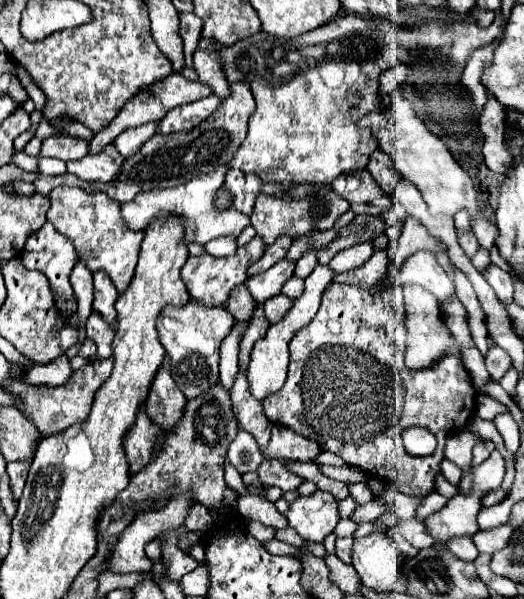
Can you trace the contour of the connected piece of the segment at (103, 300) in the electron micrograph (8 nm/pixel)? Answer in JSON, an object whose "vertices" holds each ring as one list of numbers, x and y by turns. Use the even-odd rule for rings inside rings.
{"vertices":[[98,271,94,275,94,303,92,303,92,309,110,327,114,327,114,321,116,321,116,311,114,311,116,299,118,299,118,291,116,291,114,283,104,275,104,271]]}

